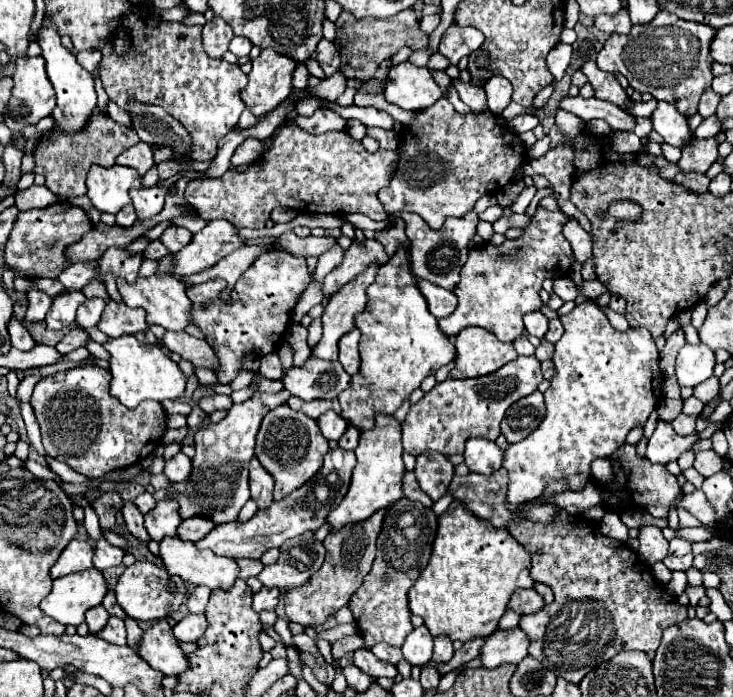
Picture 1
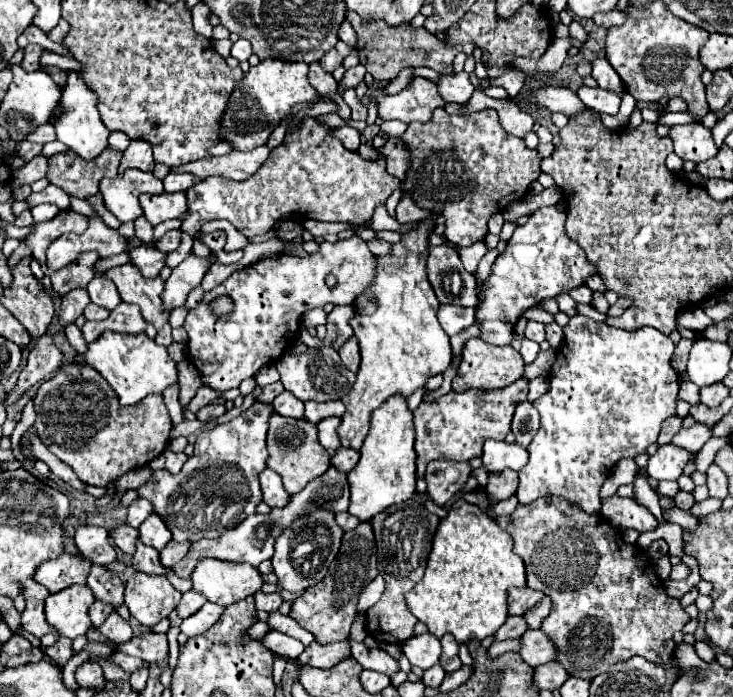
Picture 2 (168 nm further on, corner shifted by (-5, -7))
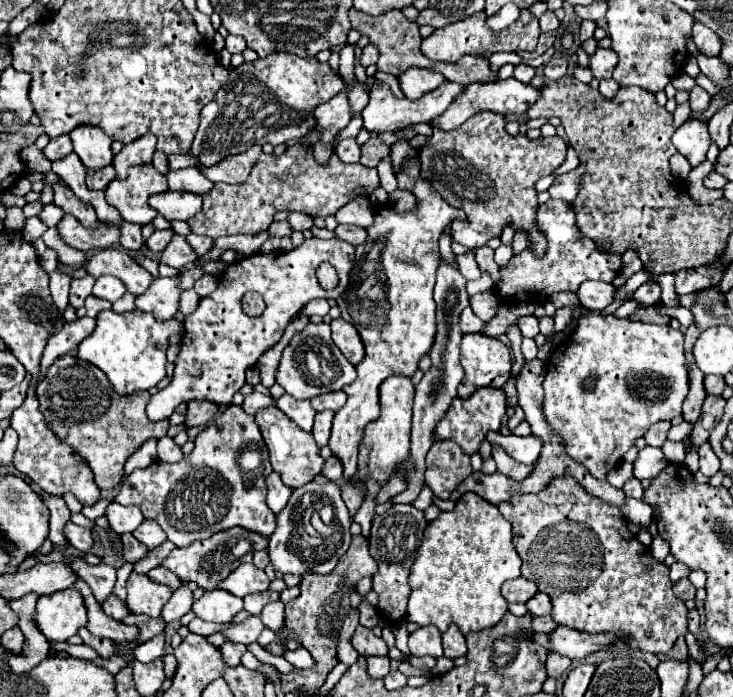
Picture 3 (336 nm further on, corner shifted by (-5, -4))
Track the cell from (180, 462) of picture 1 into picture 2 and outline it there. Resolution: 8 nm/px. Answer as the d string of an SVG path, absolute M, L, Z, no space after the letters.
M166 450L166 452L164 452L164 456L166 456L166 470L168 470L170 474L178 474L178 472L182 470L184 462L188 460L188 456L186 456L184 452L176 454L176 452L170 452L170 450Z

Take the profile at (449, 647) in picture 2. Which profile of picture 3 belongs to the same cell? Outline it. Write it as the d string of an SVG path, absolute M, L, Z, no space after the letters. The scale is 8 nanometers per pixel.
M450 625L448 631L442 635L442 641L444 641L444 657L454 659L454 657L466 655L466 641L464 641L464 635L458 631L458 627Z

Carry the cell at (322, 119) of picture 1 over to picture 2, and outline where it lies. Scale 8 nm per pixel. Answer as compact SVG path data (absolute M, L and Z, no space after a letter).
M348 124L342 128L336 128L334 136L338 136L348 150L358 150L358 146L360 146L360 132Z

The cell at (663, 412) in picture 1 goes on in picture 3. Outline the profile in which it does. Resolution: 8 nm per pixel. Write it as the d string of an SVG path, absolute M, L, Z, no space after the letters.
M660 421L660 423L652 425L652 427L646 431L646 435L644 435L646 443L652 445L652 447L662 447L664 441L666 441L668 429L670 429L670 423L668 423L668 421Z

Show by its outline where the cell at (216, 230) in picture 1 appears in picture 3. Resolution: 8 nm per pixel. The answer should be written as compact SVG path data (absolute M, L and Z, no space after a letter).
M160 277L150 283L150 287L136 297L136 307L140 311L154 313L160 321L172 319L174 313L178 311L178 299L180 299L180 289L178 289L178 277Z

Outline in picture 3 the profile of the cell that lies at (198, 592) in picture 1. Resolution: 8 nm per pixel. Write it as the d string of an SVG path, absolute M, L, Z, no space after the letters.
M184 585L176 593L172 593L168 603L162 607L162 619L166 623L170 623L174 619L180 619L190 609L192 609L192 591L190 591L190 587Z

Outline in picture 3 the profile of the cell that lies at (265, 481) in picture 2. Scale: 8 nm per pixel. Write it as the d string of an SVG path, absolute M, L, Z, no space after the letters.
M270 473L266 477L266 483L268 483L268 507L278 513L286 507L290 495L292 495L292 487L286 487L280 479L278 473Z

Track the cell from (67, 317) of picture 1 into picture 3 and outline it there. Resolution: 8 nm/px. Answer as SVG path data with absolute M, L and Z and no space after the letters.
M86 275L82 279L72 279L72 285L70 285L70 305L74 305L76 309L84 305L84 299L92 293L92 287L94 287L94 277L92 275Z

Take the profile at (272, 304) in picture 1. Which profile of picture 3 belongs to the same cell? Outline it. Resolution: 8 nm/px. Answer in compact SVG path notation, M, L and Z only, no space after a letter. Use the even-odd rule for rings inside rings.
M306 239L300 247L292 249L292 251L274 251L274 253L268 253L268 255L252 255L252 257L244 257L242 261L236 261L232 265L228 265L224 269L224 273L220 275L220 283L218 283L218 289L214 293L210 293L208 297L200 299L200 305L194 313L190 313L186 319L184 319L184 337L182 337L182 349L176 357L176 369L174 369L174 377L172 377L172 383L166 387L166 389L160 389L156 395L152 395L148 407L146 407L146 415L150 421L162 421L162 419L168 419L174 409L180 405L180 403L188 403L188 401L194 401L194 399L204 399L204 401L212 401L216 405L230 405L232 403L232 397L234 393L238 393L244 385L244 373L248 367L256 365L258 357L268 351L270 347L274 347L286 325L290 323L290 319L294 317L294 313L298 313L308 301L312 299L318 299L318 297L338 297L346 285L348 285L348 277L350 277L350 271L352 271L352 265L354 265L354 247L346 241L340 241L340 239L330 239L330 241L322 241L322 239ZM322 261L328 261L336 267L336 273L338 273L338 287L334 291L324 291L316 279L316 269ZM246 291L258 291L264 301L266 301L266 311L262 317L248 317L244 311L242 311L242 295Z

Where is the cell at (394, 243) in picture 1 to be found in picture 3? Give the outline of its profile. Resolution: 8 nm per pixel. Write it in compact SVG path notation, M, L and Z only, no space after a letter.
M338 225L334 229L334 235L342 241L348 241L354 247L366 241L366 231L362 227L356 227L356 225Z

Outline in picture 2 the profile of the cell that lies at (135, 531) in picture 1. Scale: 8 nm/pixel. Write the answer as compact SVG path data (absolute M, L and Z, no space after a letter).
M136 540L136 552L134 552L134 570L146 572L146 574L164 574L164 566L160 564L158 552L150 546L144 546L142 540Z

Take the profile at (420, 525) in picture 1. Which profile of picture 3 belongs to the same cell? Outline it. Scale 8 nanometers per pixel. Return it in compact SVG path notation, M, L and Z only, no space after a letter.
M392 505L384 515L372 521L372 535L370 535L370 555L378 561L378 573L372 577L372 589L378 593L380 603L378 611L386 615L390 621L402 621L406 615L406 601L410 595L408 575L414 563L416 551L422 541L422 533L426 529L424 513L414 509L412 505Z

